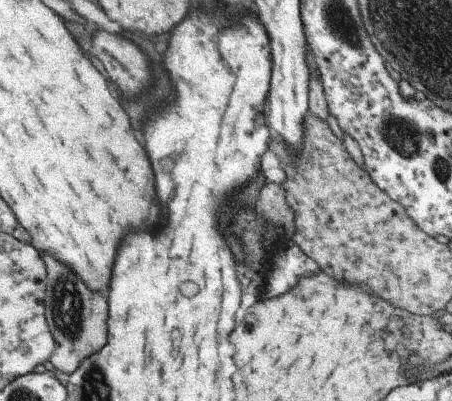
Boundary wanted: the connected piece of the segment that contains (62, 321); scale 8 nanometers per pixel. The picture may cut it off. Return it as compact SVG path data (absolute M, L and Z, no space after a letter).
M43 253L41 255L47 270L45 315L55 342L49 360L54 364L57 372L64 372L70 376L82 364L82 360L86 360L90 354L106 346L108 342L106 340L108 338L108 330L106 330L108 306L106 306L106 298L90 292L84 286L84 282L74 272L70 272L67 266L62 266L58 259Z

